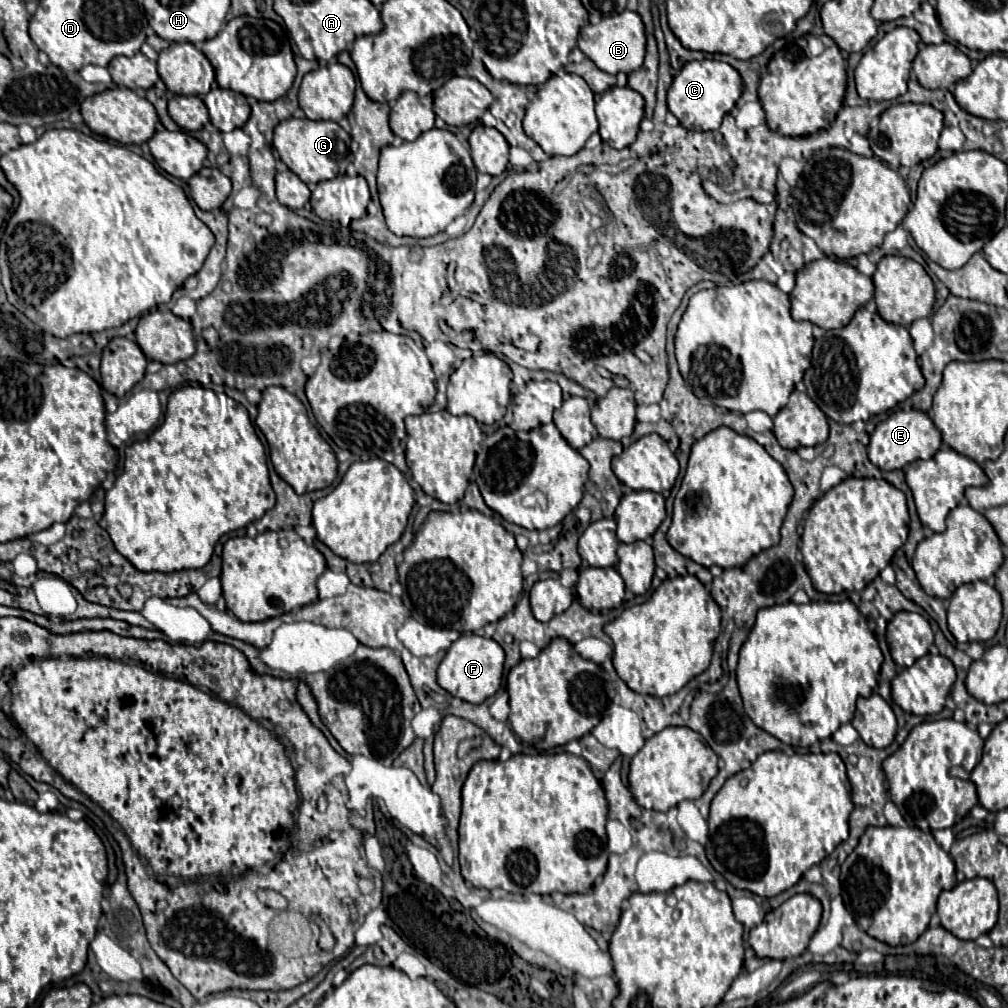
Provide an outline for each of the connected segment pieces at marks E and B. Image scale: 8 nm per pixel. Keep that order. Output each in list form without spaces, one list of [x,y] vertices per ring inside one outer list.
[[[893,411],[885,421],[881,421],[875,431],[871,433],[871,441],[867,445],[867,453],[873,465],[877,465],[883,471],[903,469],[905,465],[917,461],[917,459],[931,459],[941,447],[941,433],[933,425],[927,413],[923,411]]]
[[[623,11],[613,17],[603,17],[597,25],[585,25],[577,39],[579,49],[605,73],[617,75],[617,73],[631,73],[643,65],[645,57],[645,25],[635,11]]]

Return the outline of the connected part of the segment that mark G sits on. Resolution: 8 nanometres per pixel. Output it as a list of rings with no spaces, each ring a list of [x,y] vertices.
[[[285,119],[275,127],[273,147],[277,149],[281,161],[307,185],[315,185],[325,179],[335,179],[343,175],[351,163],[349,151],[351,135],[345,133],[335,121],[311,121],[311,119]]]

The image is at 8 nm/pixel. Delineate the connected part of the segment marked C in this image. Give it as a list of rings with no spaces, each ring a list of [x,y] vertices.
[[[703,59],[703,61],[689,61],[673,79],[673,85],[667,93],[669,111],[679,119],[679,123],[689,131],[713,131],[719,129],[723,117],[735,107],[737,99],[741,97],[743,81],[741,75],[723,61],[717,59]]]

